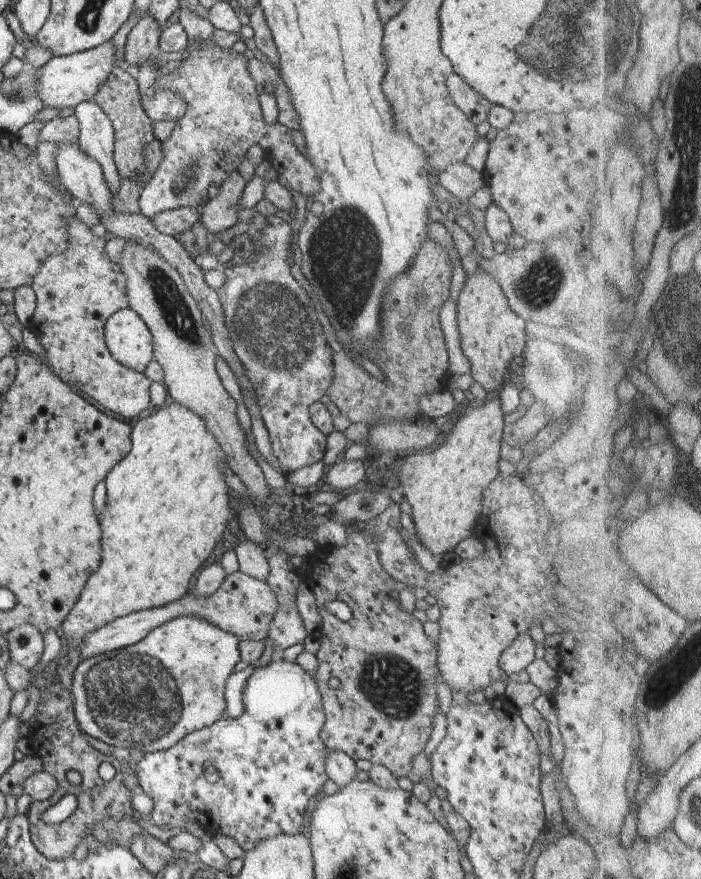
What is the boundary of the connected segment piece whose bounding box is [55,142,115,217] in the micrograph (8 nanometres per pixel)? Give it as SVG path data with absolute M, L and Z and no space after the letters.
M58 142L56 146L59 179L76 203L90 204L98 212L98 217L113 214L113 194L104 180L102 166L92 160L92 156L88 156L78 142Z

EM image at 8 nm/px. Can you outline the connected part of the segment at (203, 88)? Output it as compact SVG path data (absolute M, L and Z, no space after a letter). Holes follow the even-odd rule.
M182 6L181 11L180 23L184 26L189 41L189 46L186 49L188 56L175 64L175 70L169 71L169 65L165 65L163 70L160 70L158 84L164 90L172 90L172 92L180 94L186 100L188 108L185 116L176 122L170 138L161 142L161 153L164 158L156 168L151 181L145 184L139 195L140 213L152 219L168 209L204 206L208 202L205 200L209 200L208 188L211 182L212 185L218 186L223 179L227 178L228 172L240 166L246 150L255 144L269 151L268 161L279 172L277 181L280 185L286 186L286 189L290 188L290 190L300 192L304 197L318 192L318 175L315 168L296 148L291 130L278 122L273 125L265 123L259 104L259 93L256 90L257 84L248 72L249 59L243 53L236 53L232 49L216 46L212 40L212 32L215 27L206 18L198 16L196 12L192 12L186 6ZM194 42L198 42L200 48L193 48Z

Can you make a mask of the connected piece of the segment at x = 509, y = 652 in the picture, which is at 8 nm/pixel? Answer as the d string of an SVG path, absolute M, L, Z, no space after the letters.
M529 632L520 634L503 652L500 654L499 666L506 674L518 674L525 670L534 660L536 652L536 642Z

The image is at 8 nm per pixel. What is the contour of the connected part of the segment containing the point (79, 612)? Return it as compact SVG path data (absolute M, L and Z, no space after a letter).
M168 399L163 406L152 408L152 414L148 416L141 415L141 418L131 427L130 442L131 448L128 455L106 476L106 506L99 514L99 524L102 530L101 548L102 559L98 570L88 578L86 585L78 598L74 608L70 610L63 623L64 638L68 641L69 648L82 648L84 636L94 632L96 628L102 628L118 618L130 615L132 613L162 607L169 603L182 599L188 592L192 576L202 568L202 564L208 560L213 553L214 547L223 537L226 526L232 519L231 506L229 502L230 488L226 483L226 472L228 469L228 456L220 442L216 440L214 434L206 428L204 420L196 412L177 404L175 401Z

